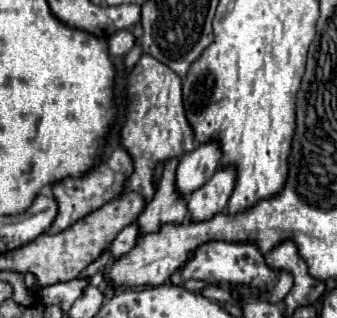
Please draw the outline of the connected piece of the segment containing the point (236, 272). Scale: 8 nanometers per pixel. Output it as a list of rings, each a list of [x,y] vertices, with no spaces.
[[[208,242],[196,250],[196,256],[186,264],[182,270],[186,280],[202,280],[216,286],[230,286],[230,284],[244,284],[256,286],[260,290],[272,290],[278,282],[278,274],[266,266],[264,256],[254,244],[228,244],[228,242]]]

